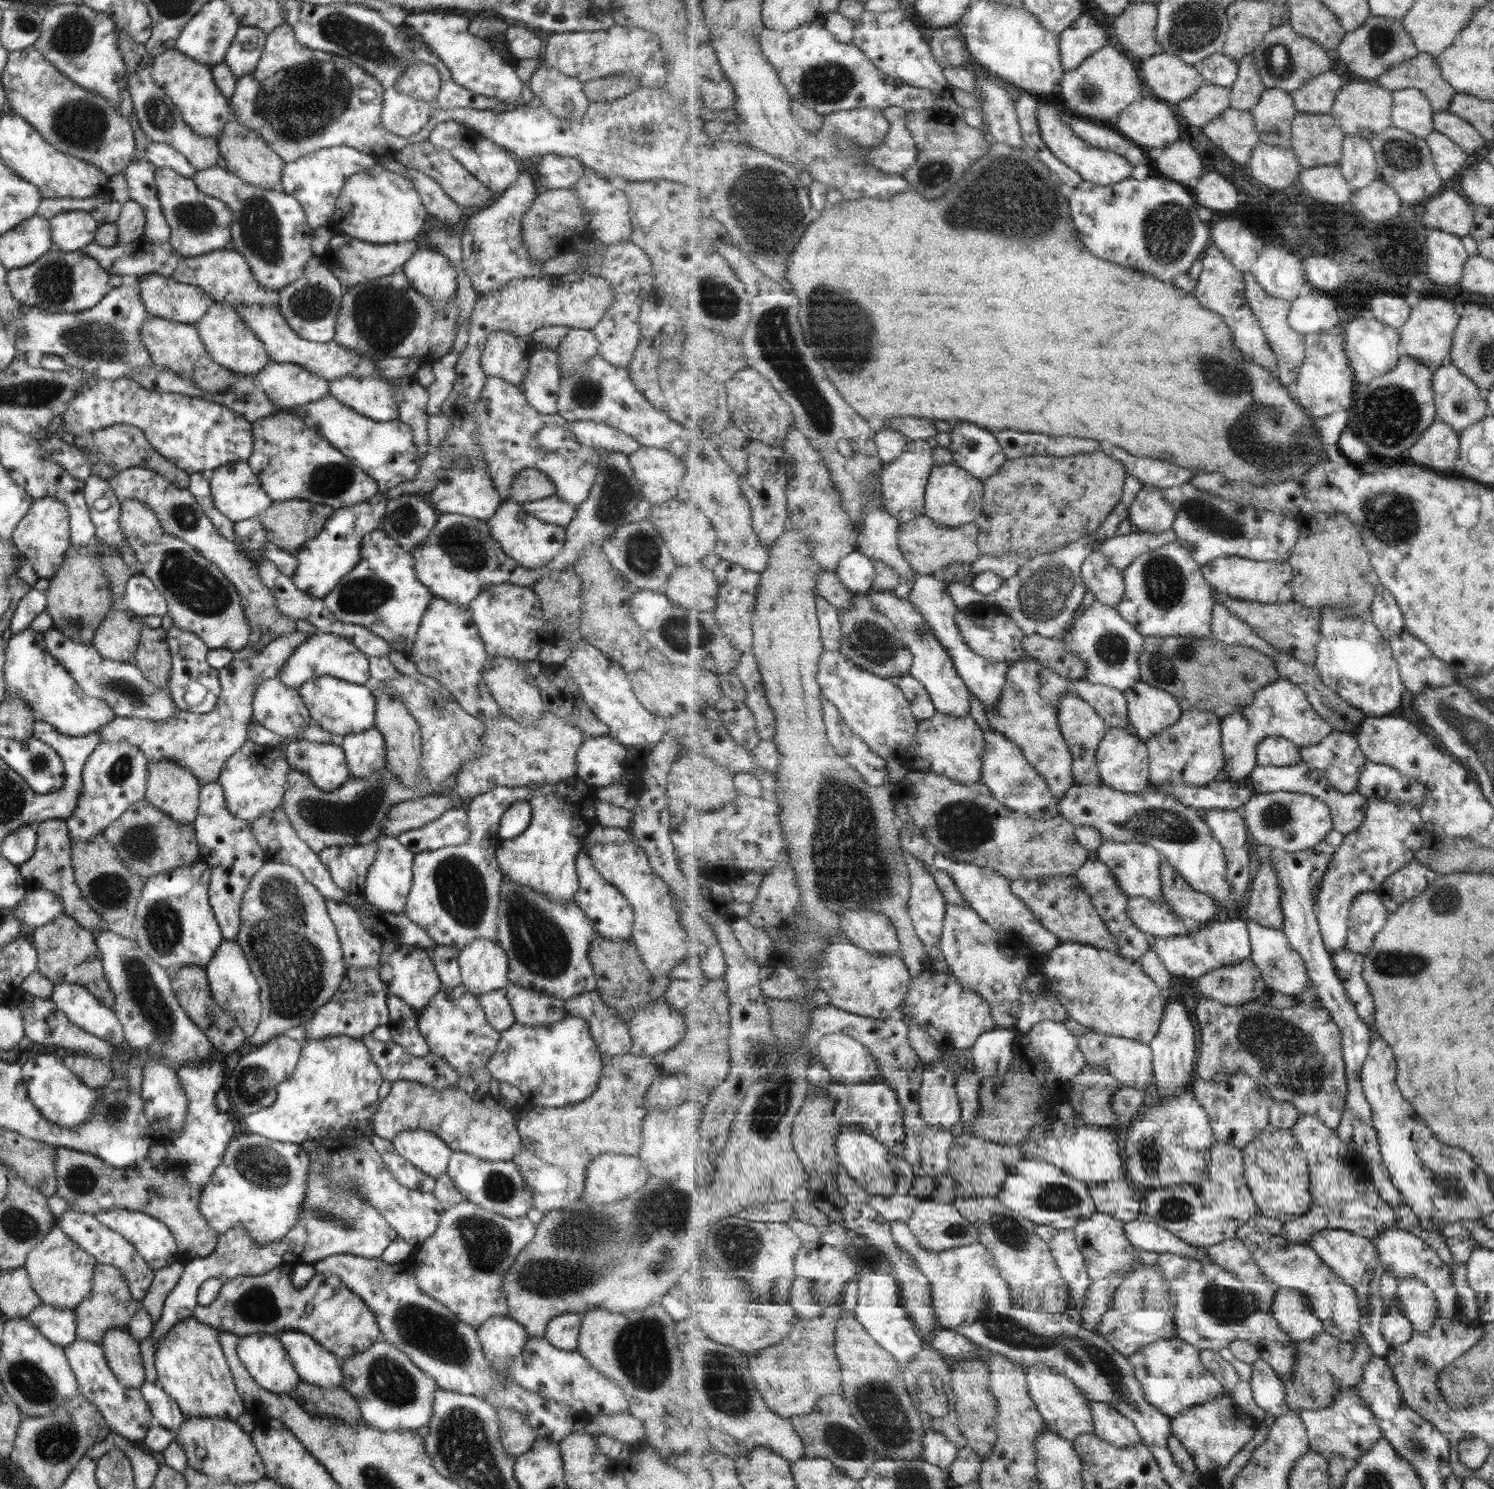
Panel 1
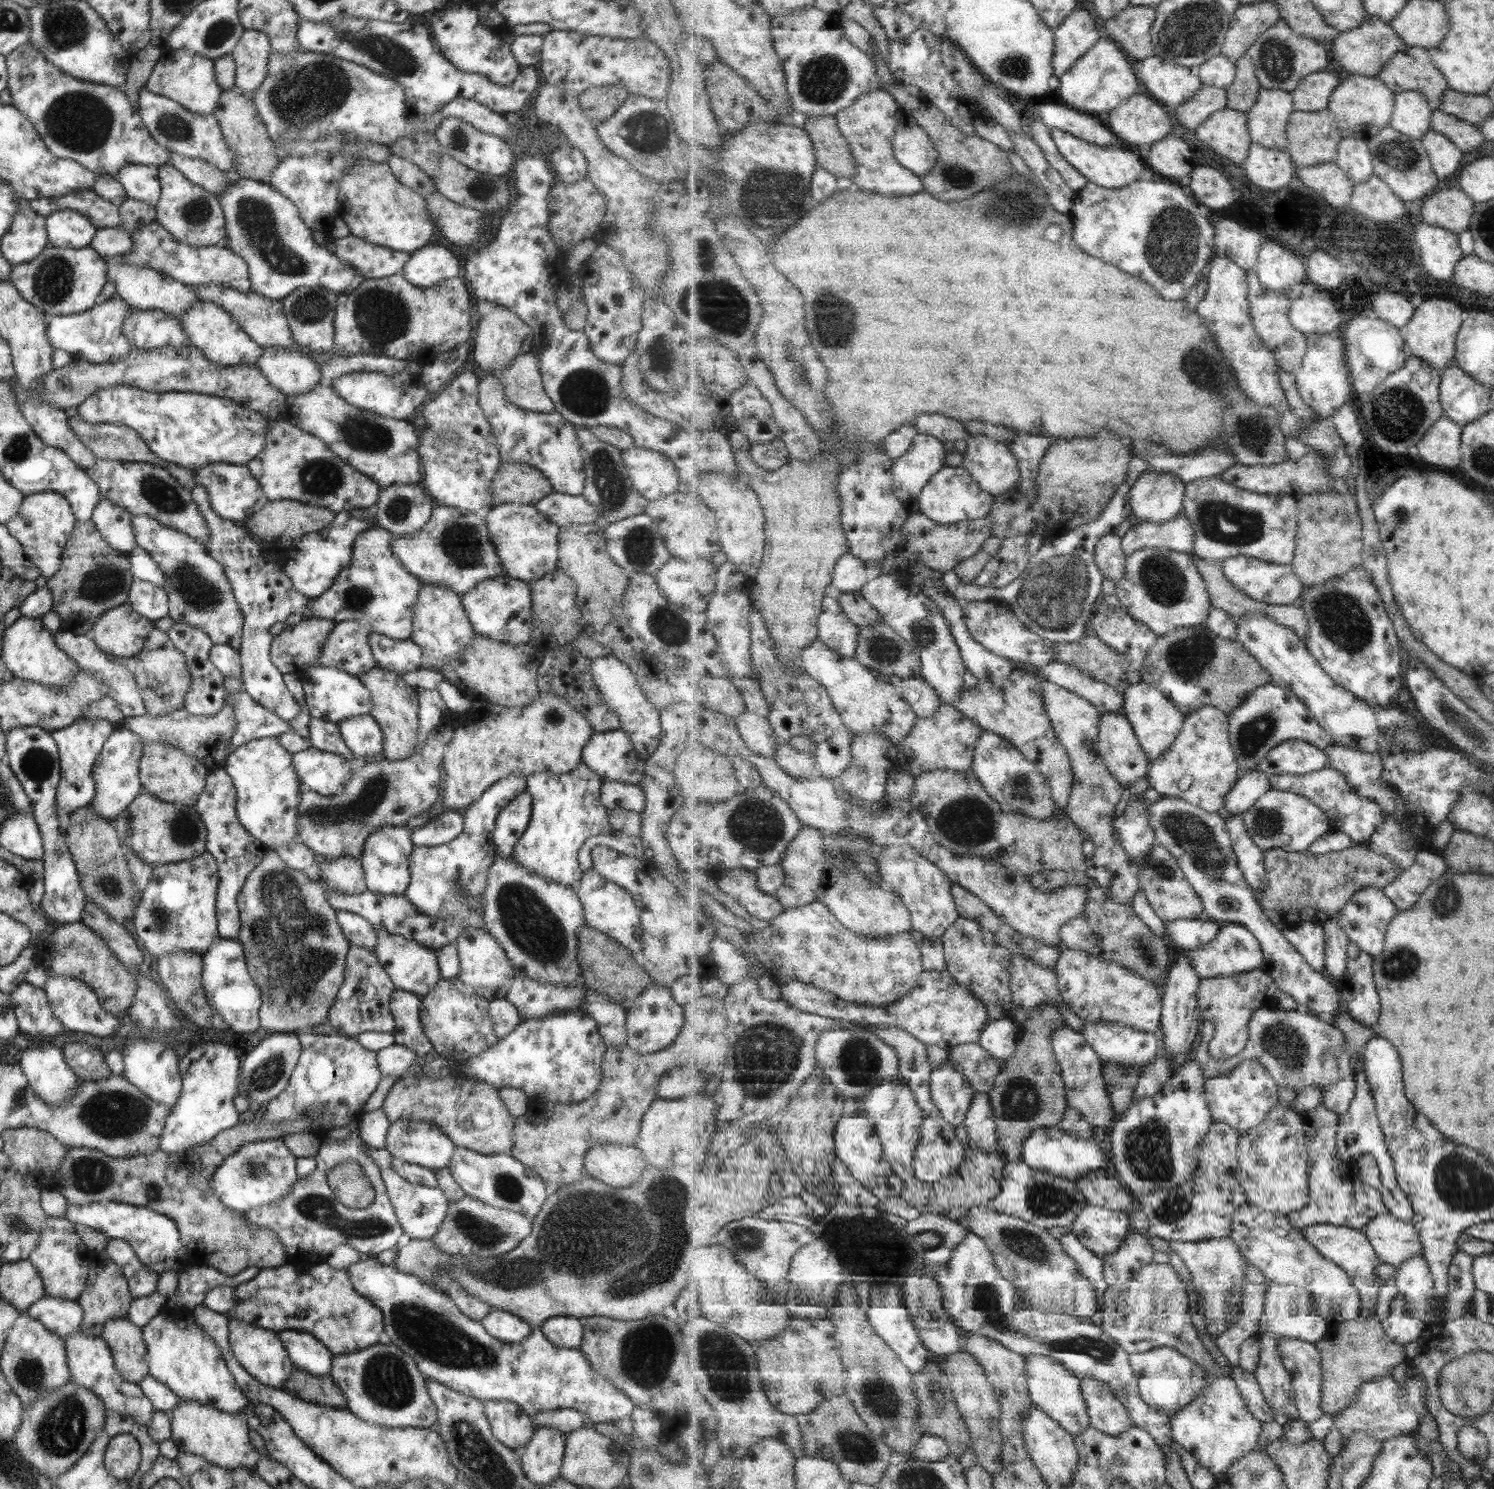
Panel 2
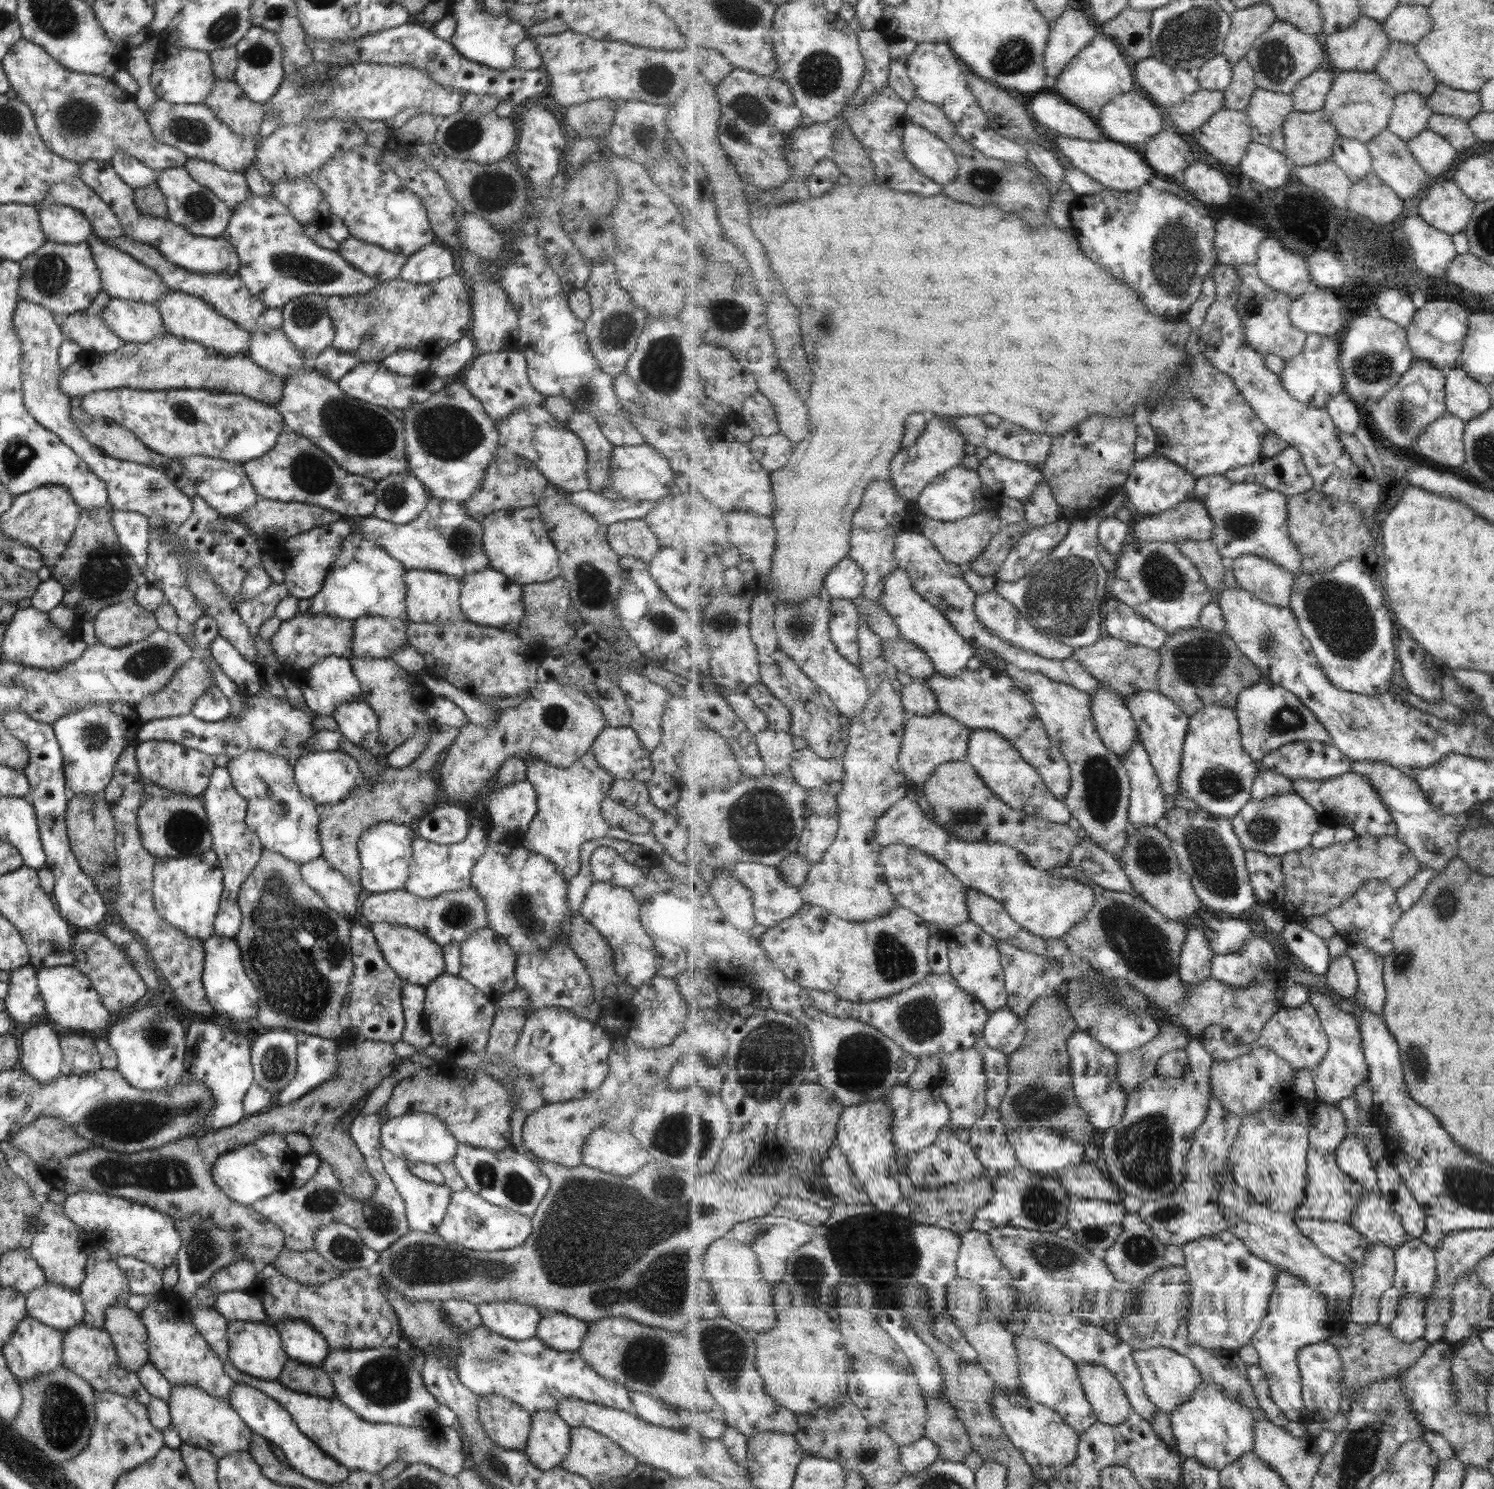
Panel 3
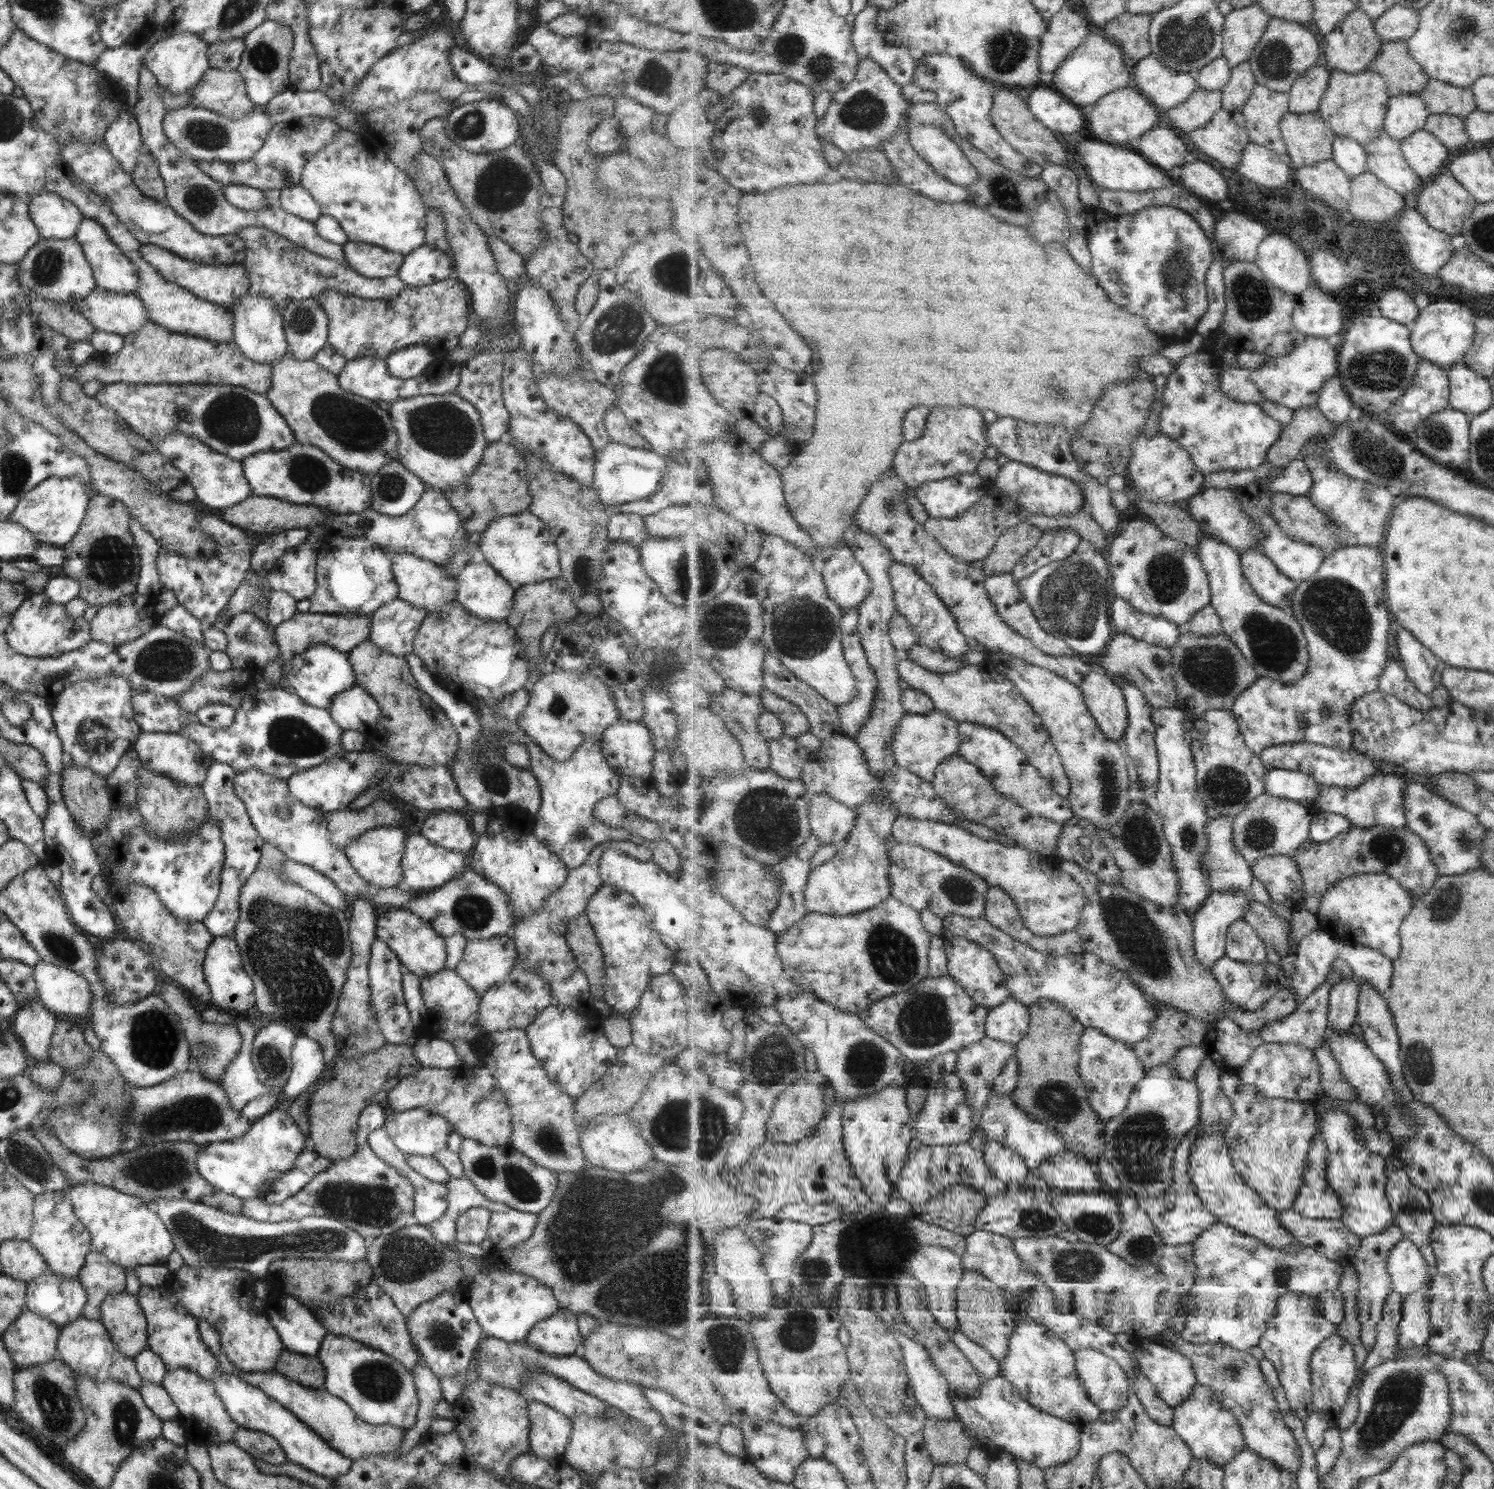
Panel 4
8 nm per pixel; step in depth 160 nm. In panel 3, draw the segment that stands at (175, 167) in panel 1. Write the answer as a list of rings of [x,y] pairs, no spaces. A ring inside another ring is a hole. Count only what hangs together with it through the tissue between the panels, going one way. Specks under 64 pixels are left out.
[[[189,157],[183,167],[197,184],[208,188],[227,208],[249,194],[244,171],[231,172],[206,160]]]

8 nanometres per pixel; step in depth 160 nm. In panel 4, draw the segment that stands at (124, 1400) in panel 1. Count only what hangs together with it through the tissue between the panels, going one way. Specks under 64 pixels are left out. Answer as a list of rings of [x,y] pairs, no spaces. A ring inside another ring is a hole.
[[[82,1316],[60,1328],[57,1344],[57,1357],[75,1375],[85,1376],[97,1382],[116,1380],[128,1388],[138,1390],[142,1380],[137,1374],[132,1358],[121,1354],[112,1343],[105,1327],[100,1321],[87,1320]]]

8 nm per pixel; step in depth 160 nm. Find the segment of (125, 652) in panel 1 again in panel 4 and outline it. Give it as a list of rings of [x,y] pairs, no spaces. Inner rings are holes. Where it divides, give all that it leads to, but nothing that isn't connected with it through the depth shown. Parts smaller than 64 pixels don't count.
[[[137,592],[103,605],[88,622],[93,640],[120,645],[135,640],[157,624],[153,599]]]

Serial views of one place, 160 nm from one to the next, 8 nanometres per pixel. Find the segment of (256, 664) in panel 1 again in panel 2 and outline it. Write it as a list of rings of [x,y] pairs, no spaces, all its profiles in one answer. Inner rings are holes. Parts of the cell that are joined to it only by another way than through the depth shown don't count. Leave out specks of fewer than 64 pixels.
[[[305,618],[295,625],[287,625],[270,642],[271,664],[281,674],[301,672],[313,666],[320,646],[335,622],[319,618]],[[224,677],[224,701],[222,707],[211,716],[191,715],[185,709],[175,709],[173,712],[160,715],[143,715],[136,717],[124,717],[122,726],[136,734],[143,744],[160,742],[169,747],[179,749],[179,751],[195,757],[199,763],[205,766],[207,771],[215,771],[224,765],[225,751],[236,725],[234,712],[230,702],[227,700],[228,694],[236,692],[242,688],[239,679],[235,677]]]

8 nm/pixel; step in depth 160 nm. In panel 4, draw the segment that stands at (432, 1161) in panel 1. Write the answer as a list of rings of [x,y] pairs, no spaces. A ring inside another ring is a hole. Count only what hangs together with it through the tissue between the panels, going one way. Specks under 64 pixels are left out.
[[[413,1108],[403,1112],[386,1109],[386,1119],[382,1126],[395,1145],[395,1148],[405,1154],[417,1156],[434,1156],[440,1150],[458,1152],[463,1138],[442,1116],[427,1112],[425,1108]]]

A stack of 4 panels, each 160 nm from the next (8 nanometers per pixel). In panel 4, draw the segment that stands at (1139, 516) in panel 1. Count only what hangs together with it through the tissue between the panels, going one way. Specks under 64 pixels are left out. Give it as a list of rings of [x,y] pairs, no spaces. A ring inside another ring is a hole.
[[[1162,430],[1155,436],[1148,436],[1142,432],[1134,443],[1134,450],[1128,473],[1135,490],[1144,492],[1144,498],[1147,500],[1185,504],[1192,496],[1202,492],[1206,475],[1197,468],[1191,454]]]

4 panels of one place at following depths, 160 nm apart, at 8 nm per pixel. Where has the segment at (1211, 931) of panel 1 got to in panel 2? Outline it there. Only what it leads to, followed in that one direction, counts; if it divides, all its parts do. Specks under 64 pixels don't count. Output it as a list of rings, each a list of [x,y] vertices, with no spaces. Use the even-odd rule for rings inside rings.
[[[1239,923],[1222,924],[1216,939],[1204,947],[1193,950],[1176,948],[1176,954],[1177,951],[1186,952],[1190,956],[1192,965],[1203,979],[1233,976],[1255,969],[1262,970],[1262,964],[1265,963],[1262,944],[1251,934],[1250,929]]]

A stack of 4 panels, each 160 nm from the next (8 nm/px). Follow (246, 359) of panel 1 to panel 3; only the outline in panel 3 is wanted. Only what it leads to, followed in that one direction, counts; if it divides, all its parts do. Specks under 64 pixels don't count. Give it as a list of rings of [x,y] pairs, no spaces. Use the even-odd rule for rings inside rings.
[[[167,290],[167,293],[154,305],[161,316],[164,331],[177,339],[189,340],[223,357],[245,354],[249,347],[249,333],[239,329],[238,325],[231,320],[219,315],[199,298]]]

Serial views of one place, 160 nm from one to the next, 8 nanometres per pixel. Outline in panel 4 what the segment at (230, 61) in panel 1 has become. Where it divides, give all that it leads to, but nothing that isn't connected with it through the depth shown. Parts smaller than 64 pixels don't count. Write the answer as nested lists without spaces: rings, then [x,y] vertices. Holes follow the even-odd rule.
[[[265,19],[242,38],[244,47],[236,72],[241,75],[248,99],[264,106],[273,96],[289,88],[288,58],[292,49],[290,28]]]

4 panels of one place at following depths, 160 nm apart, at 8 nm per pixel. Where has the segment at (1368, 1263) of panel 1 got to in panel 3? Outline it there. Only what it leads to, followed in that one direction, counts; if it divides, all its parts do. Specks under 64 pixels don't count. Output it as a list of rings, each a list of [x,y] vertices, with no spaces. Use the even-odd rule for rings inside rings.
[[[1296,1217],[1294,1221],[1326,1256],[1353,1272],[1365,1265],[1370,1241],[1350,1223]]]

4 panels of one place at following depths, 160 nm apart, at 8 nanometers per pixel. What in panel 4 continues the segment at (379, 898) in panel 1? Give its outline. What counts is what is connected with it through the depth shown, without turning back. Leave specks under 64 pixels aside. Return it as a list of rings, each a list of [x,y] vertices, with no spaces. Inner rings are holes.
[[[377,827],[367,830],[356,836],[354,840],[345,848],[343,854],[347,857],[355,872],[360,876],[361,881],[367,883],[371,887],[391,888],[402,885],[402,866],[403,851],[405,848],[405,836],[403,832],[396,827]]]

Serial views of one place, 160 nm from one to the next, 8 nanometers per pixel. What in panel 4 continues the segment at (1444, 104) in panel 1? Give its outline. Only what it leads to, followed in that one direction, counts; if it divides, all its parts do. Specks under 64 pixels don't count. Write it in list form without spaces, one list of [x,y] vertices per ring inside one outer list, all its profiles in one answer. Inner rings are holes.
[[[1385,41],[1369,70],[1381,74],[1391,96],[1411,93],[1419,95],[1426,90],[1430,76],[1422,64],[1410,53],[1407,41]]]

